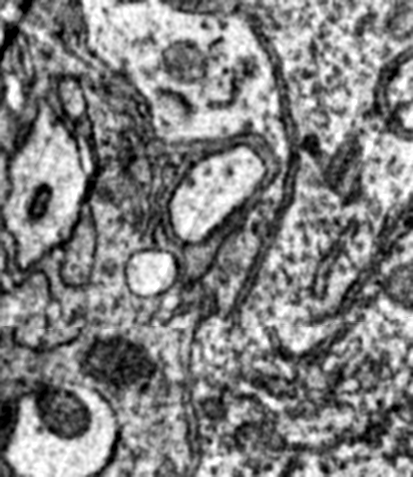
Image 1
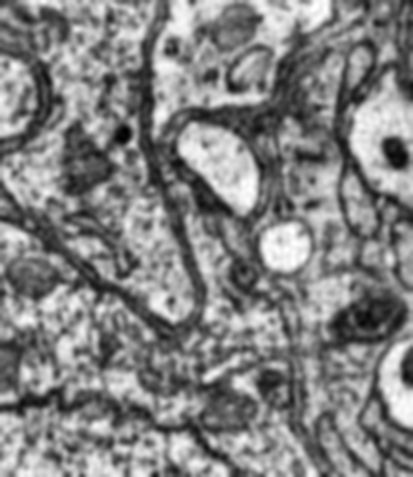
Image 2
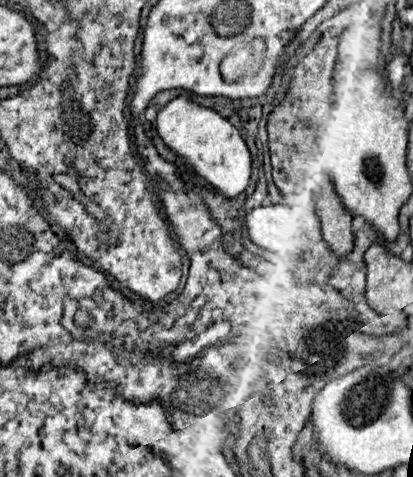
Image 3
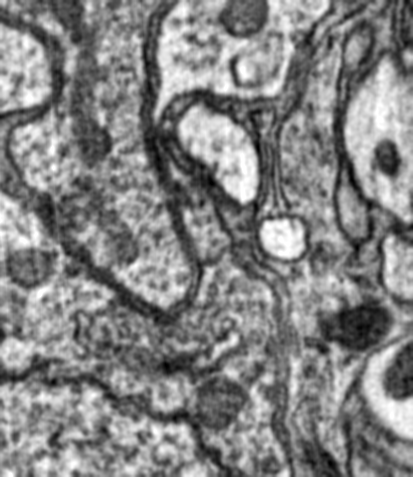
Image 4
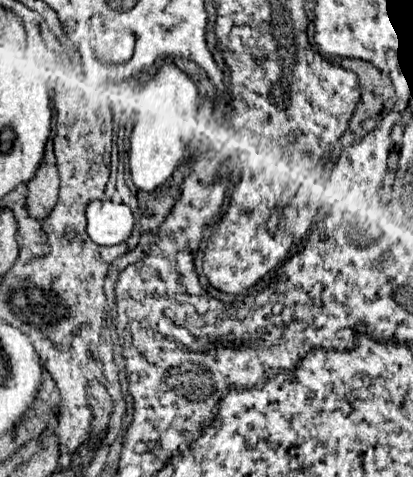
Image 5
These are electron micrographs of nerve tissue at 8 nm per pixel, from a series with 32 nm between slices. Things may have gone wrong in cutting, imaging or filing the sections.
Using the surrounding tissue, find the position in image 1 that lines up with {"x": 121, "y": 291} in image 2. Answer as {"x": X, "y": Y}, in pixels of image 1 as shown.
{"x": 318, "y": 314}

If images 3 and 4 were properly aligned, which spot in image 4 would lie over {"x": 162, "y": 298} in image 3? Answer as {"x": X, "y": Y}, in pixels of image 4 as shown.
{"x": 173, "y": 310}

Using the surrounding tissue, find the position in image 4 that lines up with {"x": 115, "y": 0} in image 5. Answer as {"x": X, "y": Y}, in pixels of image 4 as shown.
{"x": 253, "y": 21}

